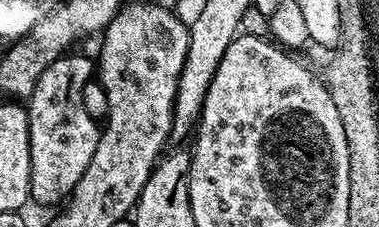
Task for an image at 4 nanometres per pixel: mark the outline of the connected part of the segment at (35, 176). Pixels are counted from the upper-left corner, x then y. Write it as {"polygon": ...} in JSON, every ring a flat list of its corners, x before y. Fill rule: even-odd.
{"polygon":[[66,53,53,61,41,74,26,104,29,117,29,185,31,199,39,203,59,203,75,190,81,173,89,169,99,144,100,124,95,124,83,94,97,67,83,55]]}

